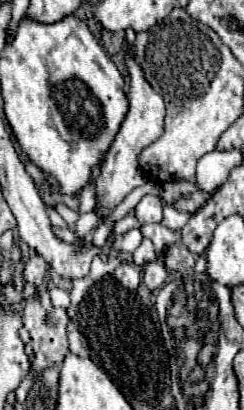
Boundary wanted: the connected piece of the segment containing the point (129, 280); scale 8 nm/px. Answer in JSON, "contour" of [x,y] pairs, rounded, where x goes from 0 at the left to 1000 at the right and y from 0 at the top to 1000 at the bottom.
{"contour":[[[496,641],[480,656],[471,656],[471,680],[520,700],[529,710],[553,710],[570,685],[578,685],[578,656],[537,646],[537,641]]]}

